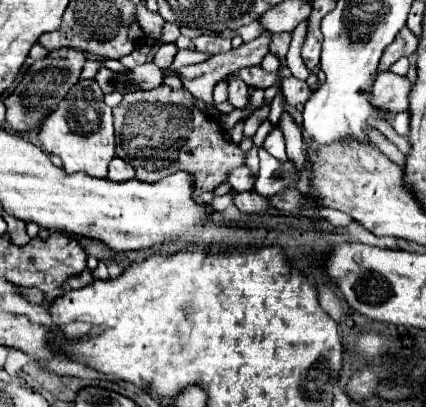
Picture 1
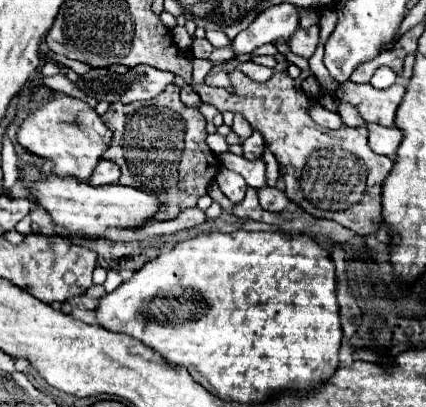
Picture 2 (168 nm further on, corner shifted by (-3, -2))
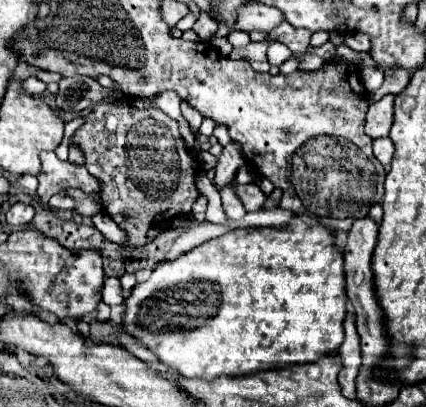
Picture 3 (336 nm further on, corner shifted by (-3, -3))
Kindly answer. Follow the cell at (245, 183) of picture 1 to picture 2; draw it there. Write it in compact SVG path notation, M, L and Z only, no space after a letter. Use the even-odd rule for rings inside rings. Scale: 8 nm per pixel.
M222 167L220 173L216 175L216 183L220 185L222 193L224 193L230 201L234 201L234 203L240 203L240 201L244 199L246 189L248 189L248 185L246 185L246 181L242 179L240 173L230 171L230 169L224 169L224 167Z

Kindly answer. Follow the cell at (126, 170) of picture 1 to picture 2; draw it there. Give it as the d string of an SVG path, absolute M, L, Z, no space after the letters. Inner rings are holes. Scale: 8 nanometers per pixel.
M100 161L100 165L94 169L90 183L98 183L98 185L106 185L106 183L118 183L120 179L120 167L114 161Z

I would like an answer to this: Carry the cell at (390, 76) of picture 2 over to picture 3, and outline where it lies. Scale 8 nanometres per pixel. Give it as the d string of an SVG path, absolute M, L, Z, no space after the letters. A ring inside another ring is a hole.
M376 66L362 68L360 74L362 74L362 84L364 84L364 88L366 88L368 92L378 90L380 84L382 84L382 80L384 80L384 72L382 72L382 68L376 68Z

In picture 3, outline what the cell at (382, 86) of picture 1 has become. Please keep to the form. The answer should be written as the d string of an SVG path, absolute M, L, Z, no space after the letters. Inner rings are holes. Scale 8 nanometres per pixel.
M384 96L382 100L370 104L368 114L366 114L366 124L364 124L364 132L376 140L376 138L384 138L390 132L392 126L392 106L394 106L394 96Z

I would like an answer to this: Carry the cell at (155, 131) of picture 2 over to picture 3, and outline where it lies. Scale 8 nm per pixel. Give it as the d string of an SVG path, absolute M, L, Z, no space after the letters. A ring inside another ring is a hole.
M104 100L90 110L84 124L76 130L74 140L86 154L86 170L100 180L104 210L128 232L124 246L142 248L150 226L188 214L198 198L194 186L198 160L188 154L178 132L178 122L158 108L136 110L134 106L110 106ZM124 210L130 214L128 220L122 216Z

